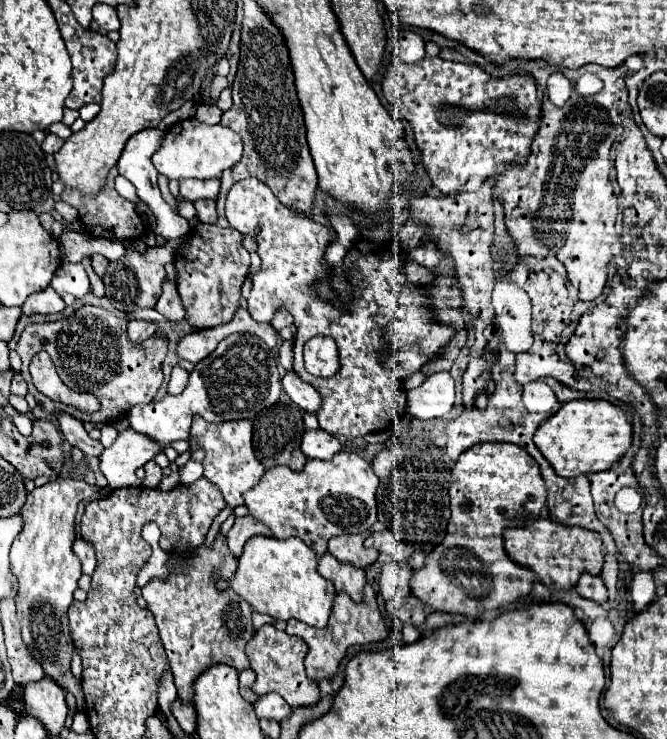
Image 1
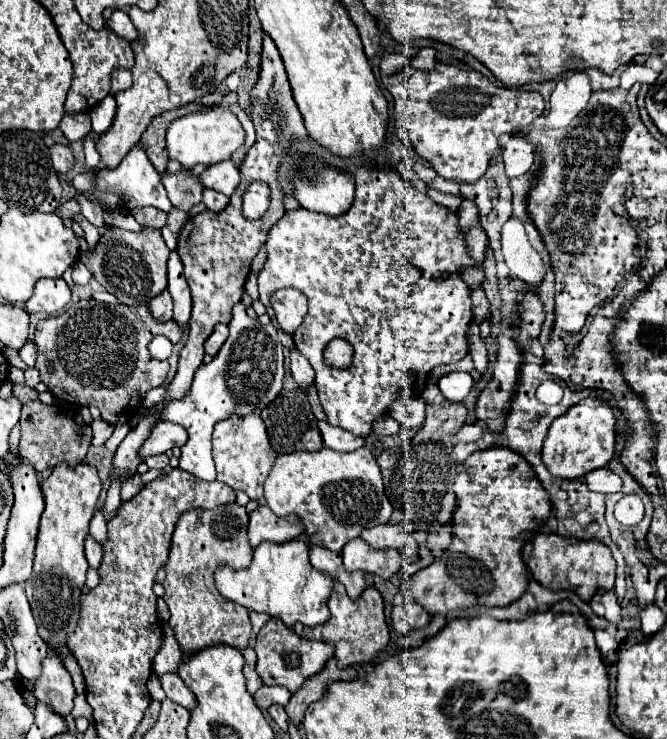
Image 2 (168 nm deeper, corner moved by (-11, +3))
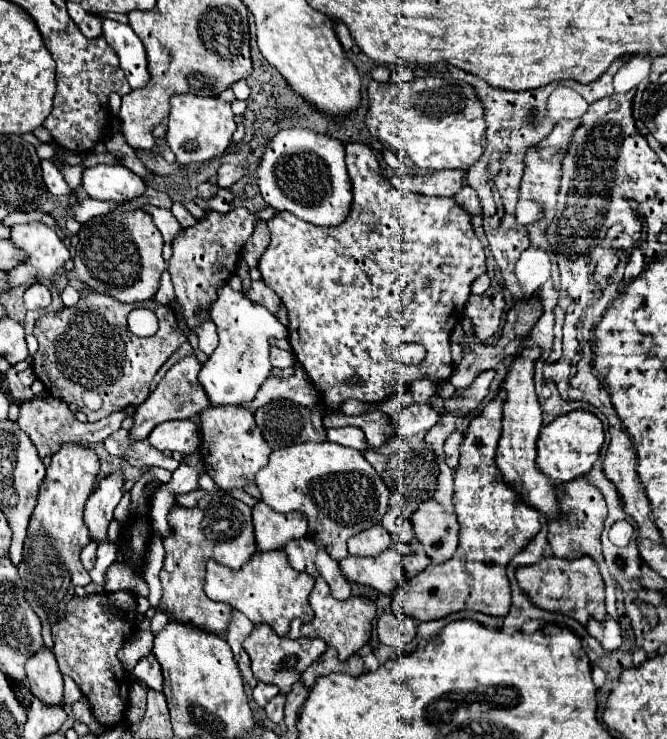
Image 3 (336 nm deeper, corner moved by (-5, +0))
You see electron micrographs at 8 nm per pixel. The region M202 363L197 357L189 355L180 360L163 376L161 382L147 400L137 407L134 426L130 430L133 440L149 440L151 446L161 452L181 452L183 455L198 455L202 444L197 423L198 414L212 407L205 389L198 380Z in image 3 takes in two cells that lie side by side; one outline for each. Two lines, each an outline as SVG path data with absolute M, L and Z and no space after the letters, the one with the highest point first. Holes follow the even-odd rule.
M195 354L185 357L170 368L157 388L150 392L147 400L137 407L133 417L135 423L129 432L133 440L146 439L153 428L165 423L166 420L197 420L198 414L212 407L205 389L202 388L198 380L198 372L201 371L201 368L202 363L199 362Z
M166 420L153 428L146 438L151 446L161 452L181 452L183 455L198 455L202 438L197 420Z

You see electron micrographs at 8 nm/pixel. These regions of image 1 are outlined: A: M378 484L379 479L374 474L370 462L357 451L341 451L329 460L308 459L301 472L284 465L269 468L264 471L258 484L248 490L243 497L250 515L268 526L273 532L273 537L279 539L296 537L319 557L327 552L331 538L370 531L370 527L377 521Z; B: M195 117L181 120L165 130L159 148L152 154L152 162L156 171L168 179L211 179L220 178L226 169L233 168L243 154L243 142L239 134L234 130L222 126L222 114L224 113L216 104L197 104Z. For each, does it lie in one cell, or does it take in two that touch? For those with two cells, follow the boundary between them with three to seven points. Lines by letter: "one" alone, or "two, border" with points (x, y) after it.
A: one
B: two, border (195, 116), (203, 123), (218, 124)

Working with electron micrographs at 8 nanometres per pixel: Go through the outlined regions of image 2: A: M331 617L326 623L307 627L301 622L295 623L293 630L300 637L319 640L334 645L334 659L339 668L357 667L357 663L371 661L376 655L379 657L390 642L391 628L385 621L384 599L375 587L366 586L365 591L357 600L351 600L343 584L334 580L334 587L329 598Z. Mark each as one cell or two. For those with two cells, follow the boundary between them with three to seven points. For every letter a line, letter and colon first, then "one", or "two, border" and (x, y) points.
A: one

